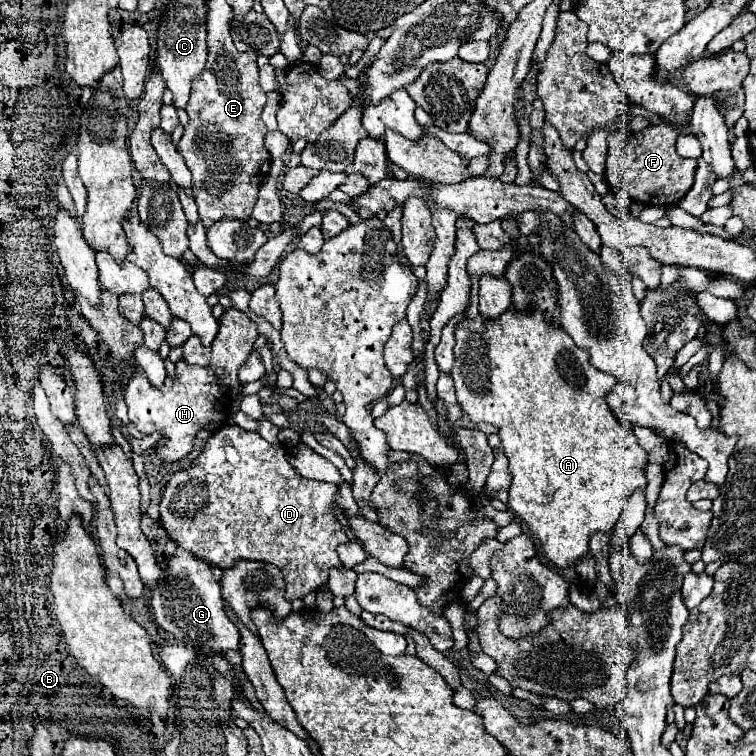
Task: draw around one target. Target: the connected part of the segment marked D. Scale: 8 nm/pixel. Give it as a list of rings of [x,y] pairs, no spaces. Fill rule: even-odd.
[[[233,424],[217,430],[209,438],[197,456],[197,462],[171,476],[159,506],[161,522],[177,546],[221,570],[231,568],[237,560],[263,560],[275,564],[285,576],[287,600],[293,600],[317,590],[323,582],[327,582],[329,570],[341,564],[335,548],[341,542],[347,542],[347,536],[331,510],[335,494],[337,484],[299,476],[287,462],[283,446],[271,446],[259,434]]]

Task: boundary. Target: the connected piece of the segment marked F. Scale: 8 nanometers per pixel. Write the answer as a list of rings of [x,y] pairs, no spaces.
[[[659,124],[649,126],[639,134],[611,134],[609,136],[609,154],[605,166],[605,180],[611,192],[617,196],[617,190],[627,192],[629,200],[641,202],[645,206],[673,206],[677,204],[693,186],[697,160],[681,158],[675,150],[675,140],[679,126]]]

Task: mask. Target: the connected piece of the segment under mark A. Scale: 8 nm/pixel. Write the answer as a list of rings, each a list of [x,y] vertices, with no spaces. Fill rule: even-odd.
[[[509,308],[507,312],[503,312],[501,316],[497,316],[493,320],[483,318],[481,314],[477,314],[473,320],[463,318],[459,322],[459,326],[457,326],[455,336],[457,336],[455,366],[451,370],[451,376],[453,376],[453,382],[455,382],[457,402],[473,422],[489,422],[489,424],[499,428],[499,438],[503,442],[505,456],[509,458],[509,472],[513,474],[513,484],[509,488],[509,504],[511,504],[511,508],[529,526],[533,536],[537,536],[537,540],[541,542],[541,550],[543,550],[547,560],[551,560],[557,568],[565,568],[565,566],[575,564],[577,558],[581,558],[581,556],[585,556],[589,552],[589,536],[595,534],[595,532],[611,532],[615,528],[615,524],[619,520],[619,514],[625,508],[629,496],[637,488],[647,486],[647,478],[645,478],[647,452],[637,444],[635,434],[631,430],[625,430],[621,426],[621,422],[617,422],[617,418],[613,418],[613,412],[609,410],[609,406],[605,402],[605,394],[613,386],[615,378],[605,374],[605,372],[599,372],[597,368],[593,368],[591,362],[589,362],[589,352],[579,348],[579,346],[575,346],[575,342],[569,338],[569,334],[565,334],[565,330],[561,326],[549,324],[539,310],[519,312],[515,308]]]

